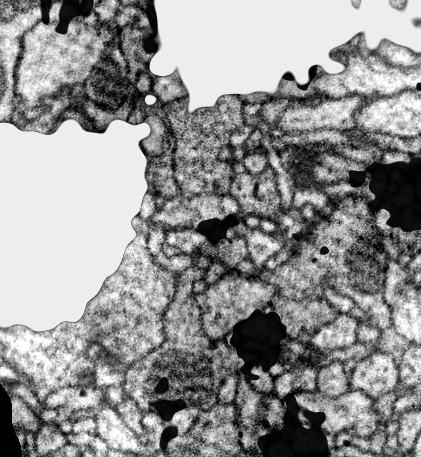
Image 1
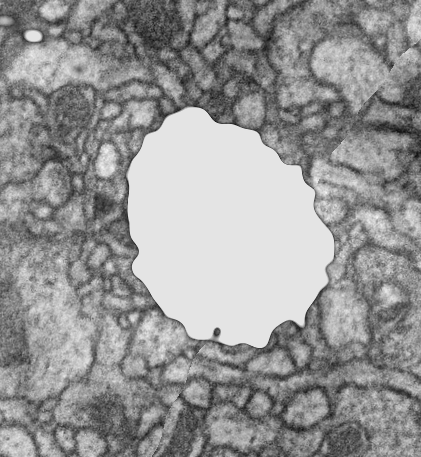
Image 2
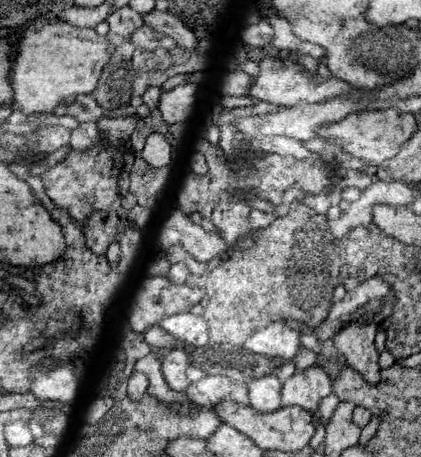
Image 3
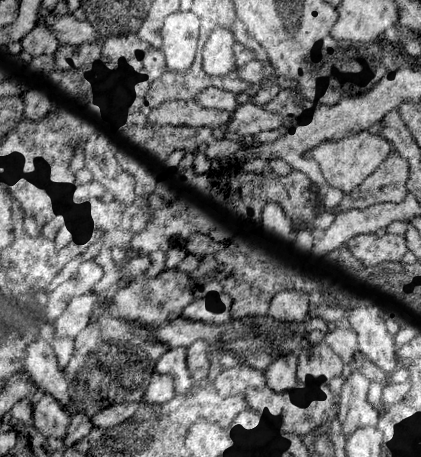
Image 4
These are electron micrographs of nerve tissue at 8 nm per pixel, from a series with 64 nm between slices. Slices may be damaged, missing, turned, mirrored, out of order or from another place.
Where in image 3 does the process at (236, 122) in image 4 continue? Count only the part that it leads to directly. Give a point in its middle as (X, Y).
(281, 85)

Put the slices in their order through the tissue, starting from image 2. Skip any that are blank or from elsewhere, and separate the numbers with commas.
2, 1, 3, 4

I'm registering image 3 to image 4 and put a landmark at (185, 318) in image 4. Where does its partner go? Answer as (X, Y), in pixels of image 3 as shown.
(162, 327)

